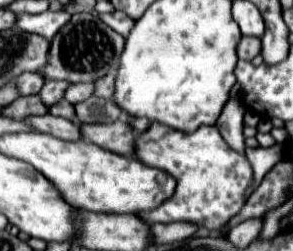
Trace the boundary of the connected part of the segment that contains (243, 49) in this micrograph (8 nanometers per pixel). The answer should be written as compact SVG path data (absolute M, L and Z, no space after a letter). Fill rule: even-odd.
M251 36L241 38L241 42L237 46L237 54L241 60L253 60L259 52L261 52L261 40L259 38L251 38Z

